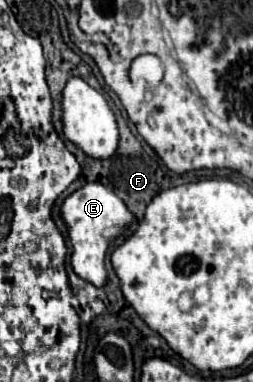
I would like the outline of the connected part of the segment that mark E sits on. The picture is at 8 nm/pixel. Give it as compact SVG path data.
M84 184L82 188L78 188L74 194L70 194L64 204L62 204L62 218L68 226L68 234L70 234L70 242L74 246L72 252L72 268L74 272L102 288L108 280L108 272L106 272L106 252L108 246L124 232L124 228L134 220L134 214L128 210L128 206L122 202L122 198L118 198L112 190L108 190L102 184Z

